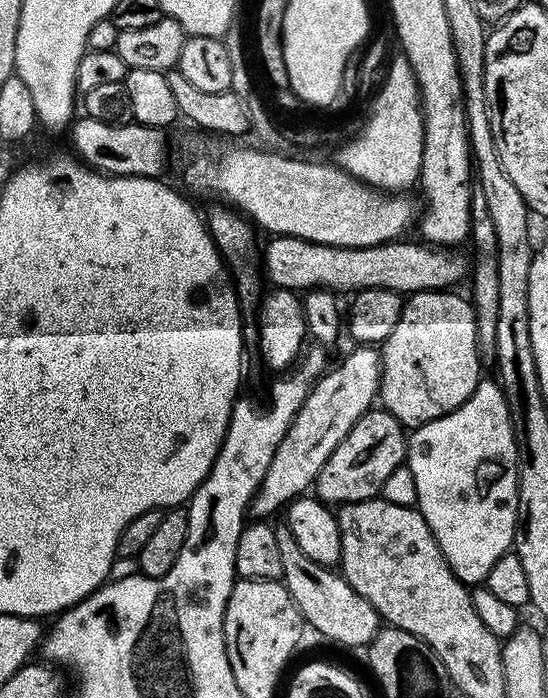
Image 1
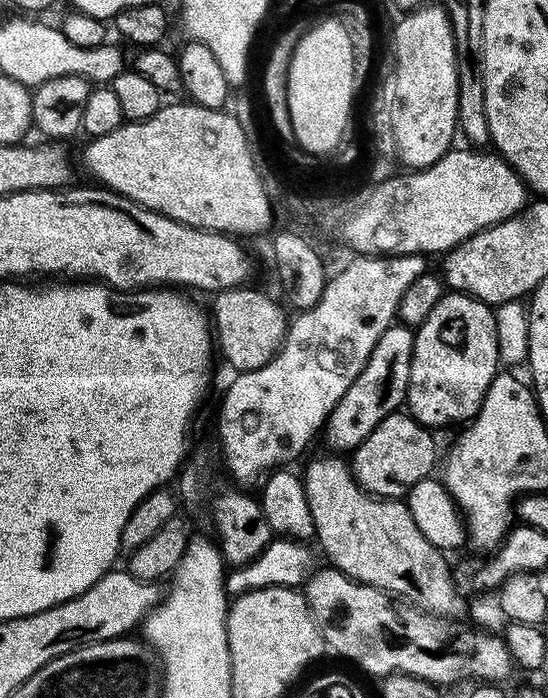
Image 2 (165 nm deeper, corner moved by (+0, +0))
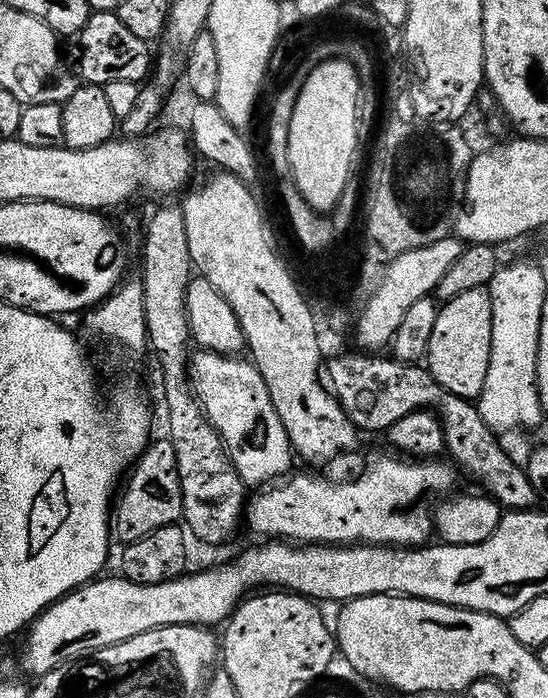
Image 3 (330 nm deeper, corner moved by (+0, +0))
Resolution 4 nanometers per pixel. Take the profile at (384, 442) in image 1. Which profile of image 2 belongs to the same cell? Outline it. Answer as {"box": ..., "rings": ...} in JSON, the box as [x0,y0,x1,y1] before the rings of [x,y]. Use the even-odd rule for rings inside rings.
{"box":[351,410,437,498],"rings":[[[400,410],[390,413],[351,453],[352,477],[377,498],[404,498],[416,482],[433,475],[435,464],[437,467],[436,440],[432,436],[435,435],[414,417]]]}

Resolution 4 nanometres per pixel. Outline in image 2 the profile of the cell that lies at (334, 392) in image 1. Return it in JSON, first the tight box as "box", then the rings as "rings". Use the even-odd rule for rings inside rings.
{"box":[322,322,414,454],"rings":[[[393,322],[378,338],[362,374],[350,382],[350,390],[338,398],[338,406],[328,415],[328,422],[322,429],[322,436],[328,439],[329,449],[340,454],[351,453],[367,438],[390,413],[397,411],[407,401],[410,380],[410,358],[414,348],[413,329]]]}

